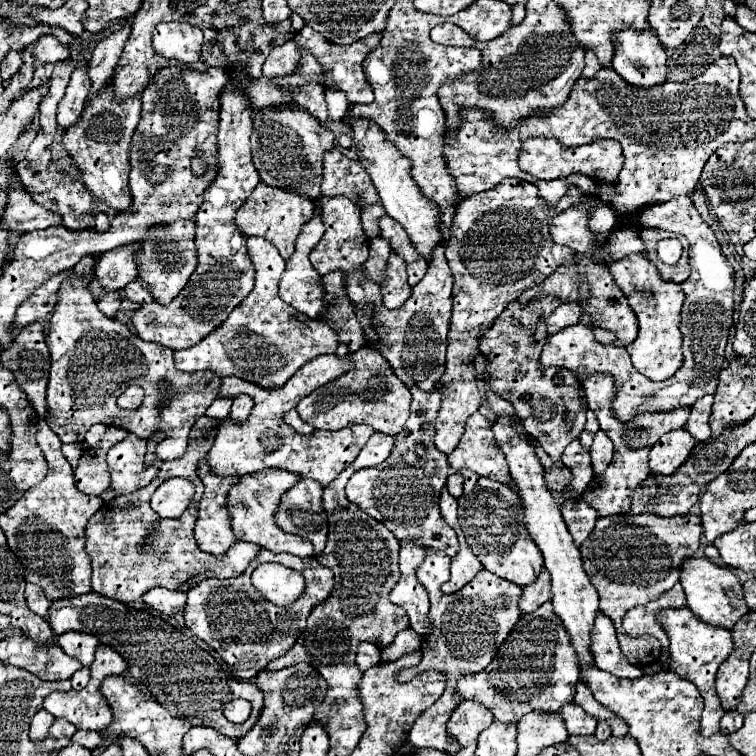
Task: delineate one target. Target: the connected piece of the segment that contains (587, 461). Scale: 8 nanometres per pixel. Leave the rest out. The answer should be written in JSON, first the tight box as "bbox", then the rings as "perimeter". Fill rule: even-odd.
{"bbox":[561,440,593,492],"perimeter":[[[575,440],[571,446],[565,448],[561,464],[571,470],[571,492],[583,492],[593,478],[593,470],[591,470],[591,456],[589,452],[583,452],[579,440]]]}

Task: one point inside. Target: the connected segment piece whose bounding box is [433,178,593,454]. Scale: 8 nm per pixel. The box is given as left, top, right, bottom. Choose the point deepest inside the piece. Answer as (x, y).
(500, 245)

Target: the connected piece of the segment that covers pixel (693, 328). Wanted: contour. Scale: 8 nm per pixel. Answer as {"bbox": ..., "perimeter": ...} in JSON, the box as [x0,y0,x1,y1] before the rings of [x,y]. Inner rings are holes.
{"bbox":[539,196,735,422],"perimeter":[[[675,196],[667,202],[651,204],[641,212],[639,218],[641,226],[645,228],[659,228],[659,230],[673,230],[683,234],[691,242],[691,278],[681,284],[685,292],[683,304],[683,356],[685,362],[675,376],[665,382],[651,382],[639,374],[625,348],[617,348],[611,344],[601,344],[595,340],[593,330],[585,324],[575,324],[549,336],[539,366],[541,368],[567,368],[575,374],[577,384],[583,384],[591,374],[611,374],[615,378],[615,400],[611,404],[613,416],[619,422],[629,422],[637,414],[655,414],[655,412],[671,412],[683,406],[693,406],[699,398],[713,394],[717,388],[717,376],[725,362],[725,344],[729,338],[729,330],[733,324],[733,286],[735,286],[735,272],[733,266],[727,262],[721,246],[713,234],[713,230],[703,222],[697,214],[689,196]]]}

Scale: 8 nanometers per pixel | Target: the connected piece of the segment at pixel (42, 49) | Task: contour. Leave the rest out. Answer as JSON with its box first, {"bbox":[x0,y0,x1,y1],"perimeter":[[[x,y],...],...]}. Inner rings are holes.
{"bbox":[35,36,69,64],"perimeter":[[[41,36],[35,44],[35,58],[39,62],[57,64],[59,60],[67,60],[67,56],[69,56],[67,44],[61,44],[55,36]]]}

